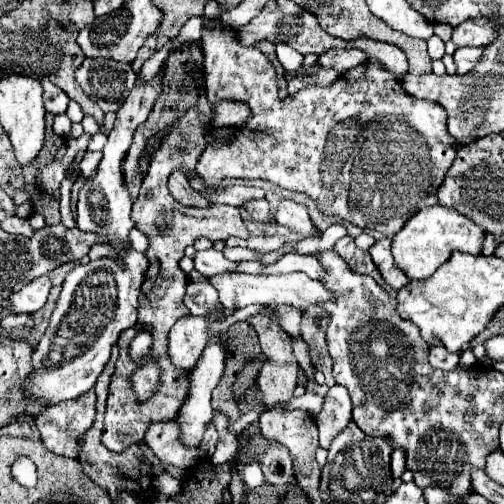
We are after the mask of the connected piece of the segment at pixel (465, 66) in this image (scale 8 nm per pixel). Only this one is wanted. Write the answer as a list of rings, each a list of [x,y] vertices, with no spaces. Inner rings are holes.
[[[462,47],[462,49],[456,49],[456,53],[454,53],[456,73],[458,73],[458,75],[468,73],[468,71],[476,65],[476,61],[480,59],[482,51],[484,51],[482,47]]]

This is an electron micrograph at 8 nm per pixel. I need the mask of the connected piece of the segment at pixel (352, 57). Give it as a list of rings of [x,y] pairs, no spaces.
[[[328,49],[318,57],[318,63],[322,67],[336,69],[338,73],[344,73],[350,67],[362,65],[364,61],[366,61],[366,55],[360,49]]]

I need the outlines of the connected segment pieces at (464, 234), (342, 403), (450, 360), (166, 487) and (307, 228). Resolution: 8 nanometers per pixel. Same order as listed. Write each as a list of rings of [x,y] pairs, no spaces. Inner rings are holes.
[[[434,205],[434,207],[424,207],[422,211],[412,215],[408,223],[392,237],[392,255],[394,255],[394,263],[408,279],[426,279],[442,263],[448,261],[448,255],[452,251],[478,255],[482,249],[482,239],[484,239],[484,231],[468,217],[456,213],[454,209]]]
[[[334,385],[324,395],[324,405],[316,419],[320,429],[320,445],[328,449],[332,437],[336,437],[348,423],[352,423],[350,395],[342,385]]]
[[[432,345],[430,347],[430,357],[428,357],[430,365],[442,371],[452,371],[460,365],[460,353],[450,353],[444,349],[444,345]]]
[[[162,473],[160,477],[154,477],[154,487],[156,487],[162,495],[166,495],[166,497],[174,497],[174,495],[182,489],[180,481],[174,479],[174,477],[168,475],[168,473]]]
[[[284,199],[276,209],[276,221],[280,225],[286,225],[290,231],[294,231],[302,237],[320,237],[322,235],[314,227],[314,223],[308,215],[308,207],[302,203],[296,203],[296,201]]]

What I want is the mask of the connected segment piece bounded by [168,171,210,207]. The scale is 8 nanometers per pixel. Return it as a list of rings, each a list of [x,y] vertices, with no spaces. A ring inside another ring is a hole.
[[[176,171],[176,173],[170,175],[170,179],[168,179],[168,191],[170,191],[170,195],[172,195],[178,203],[182,203],[182,205],[186,205],[186,207],[208,207],[208,205],[210,205],[210,203],[206,201],[206,197],[202,197],[200,193],[196,193],[196,191],[190,187],[190,181],[188,181],[180,171]]]

